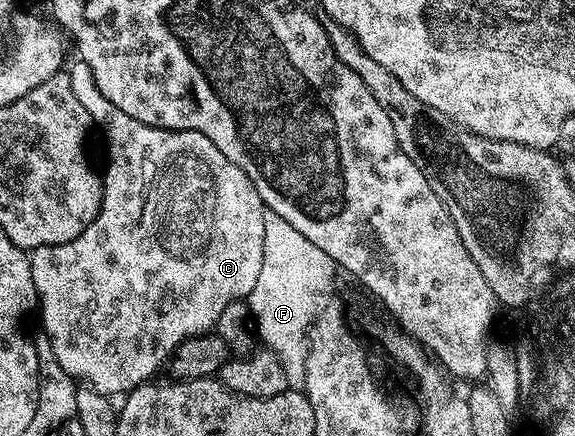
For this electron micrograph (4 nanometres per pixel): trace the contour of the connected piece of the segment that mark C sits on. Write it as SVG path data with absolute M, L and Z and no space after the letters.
M78 59L72 61L71 70L67 69L65 76L73 95L77 95L77 103L81 103L81 107L89 111L92 122L96 126L103 125L103 137L107 140L107 166L102 166L101 169L103 197L99 202L99 214L93 219L93 223L89 223L89 227L85 227L85 231L81 231L81 235L77 235L77 239L64 245L46 245L30 254L37 314L43 320L41 329L49 337L57 363L68 376L84 386L96 389L98 393L126 395L139 385L150 382L154 378L151 376L158 369L164 368L165 362L182 341L214 330L217 315L221 315L221 311L225 311L229 303L249 297L250 291L256 286L257 275L261 272L265 206L245 171L229 163L229 159L225 159L225 155L221 155L221 151L217 151L217 147L213 147L213 143L209 143L205 135L188 129L158 129L156 125L146 125L133 119L133 115L125 115L121 107L113 107L113 103L109 103L109 99L101 95L101 91L95 86L90 67Z

